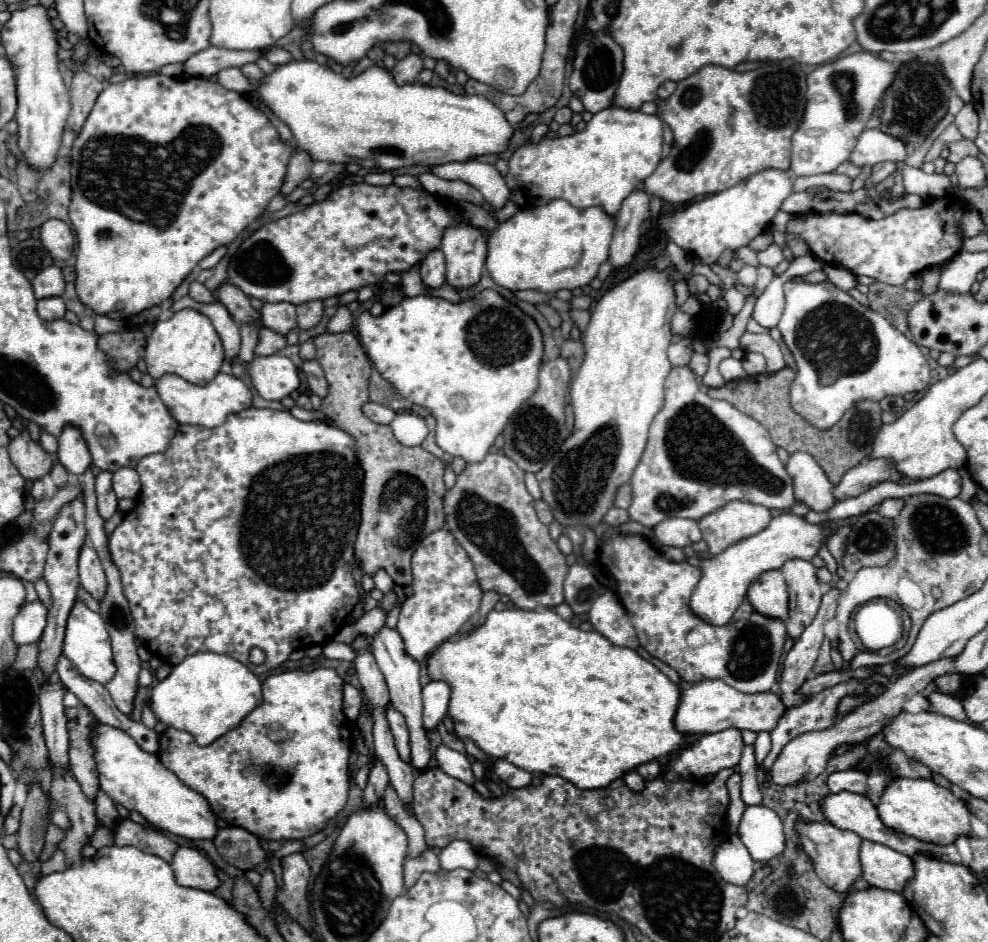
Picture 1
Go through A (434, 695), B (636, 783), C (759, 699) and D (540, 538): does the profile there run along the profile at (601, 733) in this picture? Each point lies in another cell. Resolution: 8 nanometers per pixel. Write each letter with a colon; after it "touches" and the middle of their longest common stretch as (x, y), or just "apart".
A: touches (450, 691)
B: touches (628, 772)
C: touches (675, 713)
D: touches (534, 608)

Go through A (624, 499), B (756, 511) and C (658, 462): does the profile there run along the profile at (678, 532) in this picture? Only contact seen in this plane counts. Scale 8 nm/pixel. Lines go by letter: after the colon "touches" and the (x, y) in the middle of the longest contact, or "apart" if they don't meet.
A: apart
B: touches (700, 531)
C: touches (675, 516)

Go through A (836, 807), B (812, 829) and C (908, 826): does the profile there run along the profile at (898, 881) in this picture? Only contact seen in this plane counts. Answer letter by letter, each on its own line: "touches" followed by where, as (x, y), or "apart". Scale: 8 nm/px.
A: touches (889, 847)
B: touches (859, 858)
C: apart

